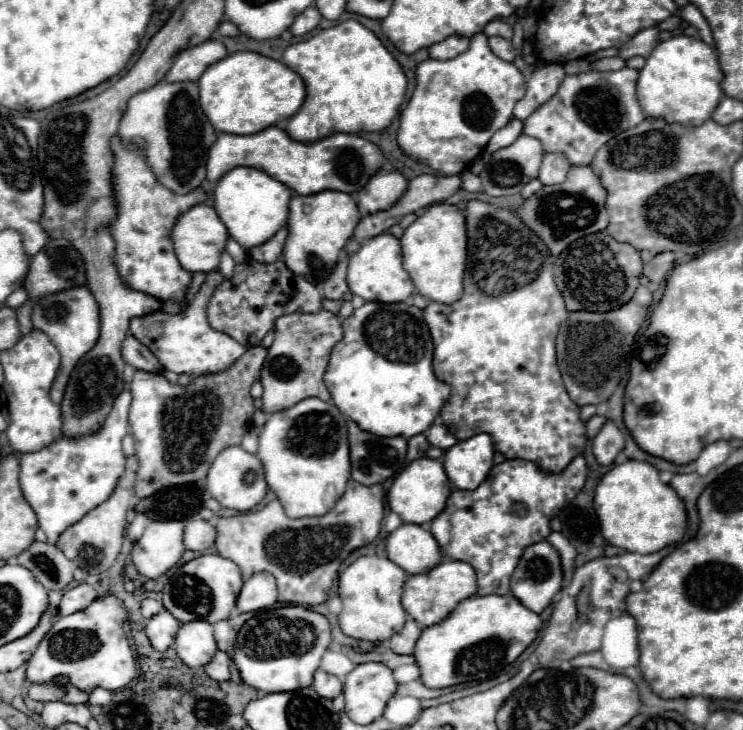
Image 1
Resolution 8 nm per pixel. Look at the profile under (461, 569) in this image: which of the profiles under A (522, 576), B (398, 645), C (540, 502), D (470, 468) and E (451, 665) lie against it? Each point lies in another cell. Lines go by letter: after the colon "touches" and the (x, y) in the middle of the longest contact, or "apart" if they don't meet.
A: apart
B: touches (416, 621)
C: touches (470, 566)
D: apart
E: touches (449, 612)

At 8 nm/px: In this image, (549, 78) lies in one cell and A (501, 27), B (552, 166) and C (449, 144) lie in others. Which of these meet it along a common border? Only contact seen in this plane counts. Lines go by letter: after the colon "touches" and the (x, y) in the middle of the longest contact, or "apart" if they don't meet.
A: apart
B: apart
C: touches (521, 98)

